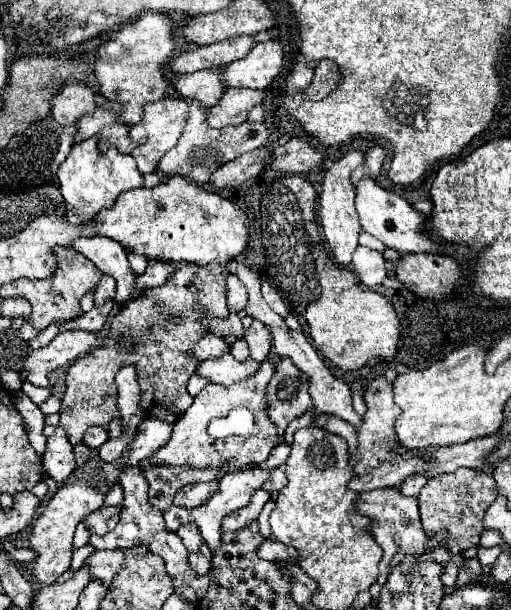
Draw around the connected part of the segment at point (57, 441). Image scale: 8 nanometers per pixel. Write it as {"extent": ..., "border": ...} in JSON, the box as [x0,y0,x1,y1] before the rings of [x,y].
{"extent":[44,426,74,484],"border":[[[58,426],[56,432],[48,438],[46,452],[44,452],[44,472],[62,484],[74,470],[74,454],[72,444],[66,438],[66,432]]]}

